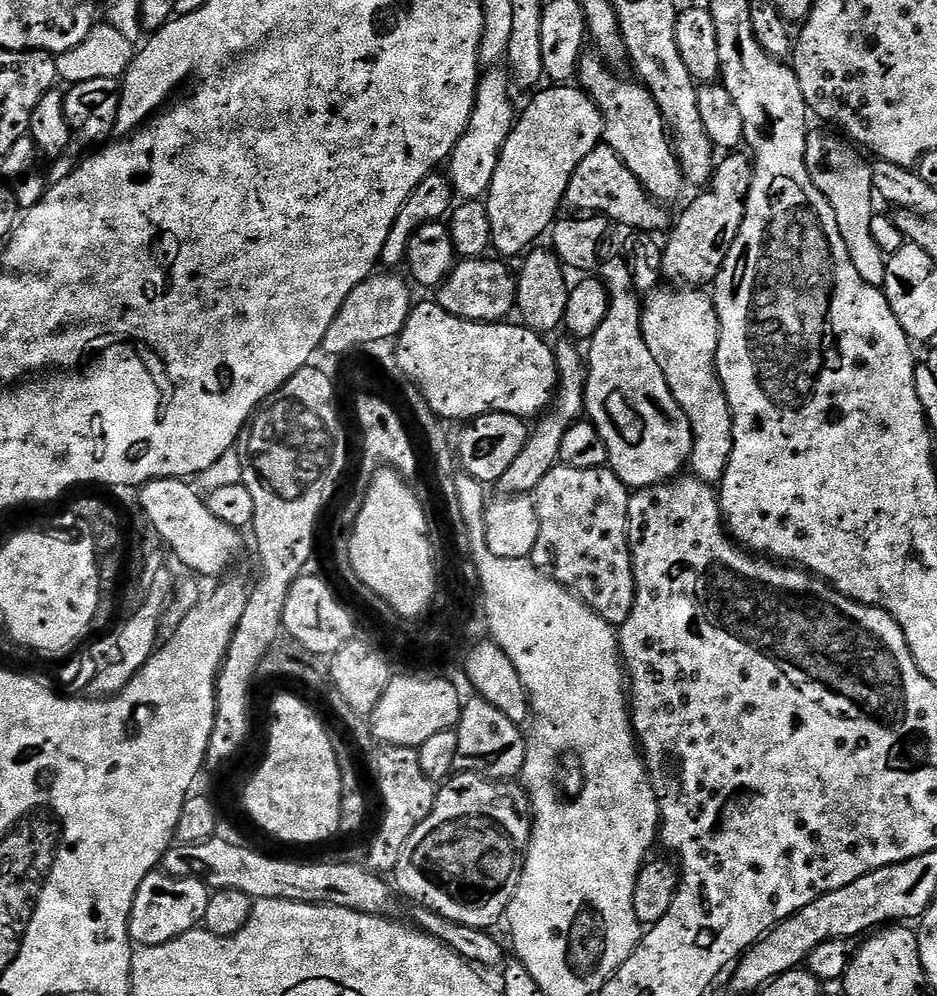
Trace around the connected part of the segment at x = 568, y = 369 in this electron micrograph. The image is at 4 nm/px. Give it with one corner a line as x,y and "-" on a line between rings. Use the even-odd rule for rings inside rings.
563,339
558,342
555,341
554,344
556,394
543,415
531,425
530,435
522,454
518,454
518,458
514,458
514,462
510,462
509,468
502,474
502,478
498,482
501,493
535,493
538,482
542,482
542,478
546,478
546,474
550,474
550,470
557,467
560,451
562,450
562,438
566,438
566,430
570,430
570,426
585,415
584,387
588,381
586,352
575,339

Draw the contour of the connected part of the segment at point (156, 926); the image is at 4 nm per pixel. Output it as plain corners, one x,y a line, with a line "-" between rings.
163,870
152,872
142,882
142,886
138,886
138,894
134,894
134,906
130,910
128,923
128,933
133,945
158,946
197,927
206,914
209,895
208,885
194,876
178,878

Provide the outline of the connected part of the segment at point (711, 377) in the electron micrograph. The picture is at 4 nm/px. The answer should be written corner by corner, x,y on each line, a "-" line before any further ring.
656,288
649,296
645,295
640,310
640,322
646,346
650,346
650,354
654,354
654,362
662,366
662,374
666,374
666,382
678,406
682,406
686,418
692,424
691,475
697,480
716,486
724,479
726,466
730,462
730,454
734,446
730,402
720,384
720,376
716,373
720,323
713,297
709,293
707,296
702,292
704,290
686,291
690,292
675,292
672,288

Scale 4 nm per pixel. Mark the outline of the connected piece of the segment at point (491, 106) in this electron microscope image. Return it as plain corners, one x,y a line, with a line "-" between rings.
496,70
489,72
492,72
489,76
487,73
480,77
480,84
476,87
474,110
470,114
464,137
456,143
452,155
446,161
446,175
453,193
465,200
479,200
487,193
504,143
514,125
513,93
510,91
509,81
503,75
500,77

